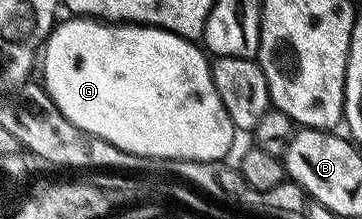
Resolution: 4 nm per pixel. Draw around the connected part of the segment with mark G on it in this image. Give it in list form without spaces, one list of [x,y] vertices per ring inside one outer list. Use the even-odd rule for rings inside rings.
[[[66,18],[57,25],[54,31],[46,37],[44,51],[40,56],[41,83],[46,93],[56,102],[60,114],[68,118],[80,130],[93,136],[104,138],[112,142],[112,146],[120,146],[120,150],[131,152],[133,156],[146,156],[151,162],[163,160],[220,160],[225,161],[230,147],[234,144],[236,129],[232,118],[228,118],[228,110],[224,110],[224,102],[220,102],[220,94],[216,94],[216,86],[210,77],[211,61],[206,60],[207,53],[193,40],[185,40],[163,28],[147,28],[145,24],[120,24],[117,22],[103,22],[97,18]]]

